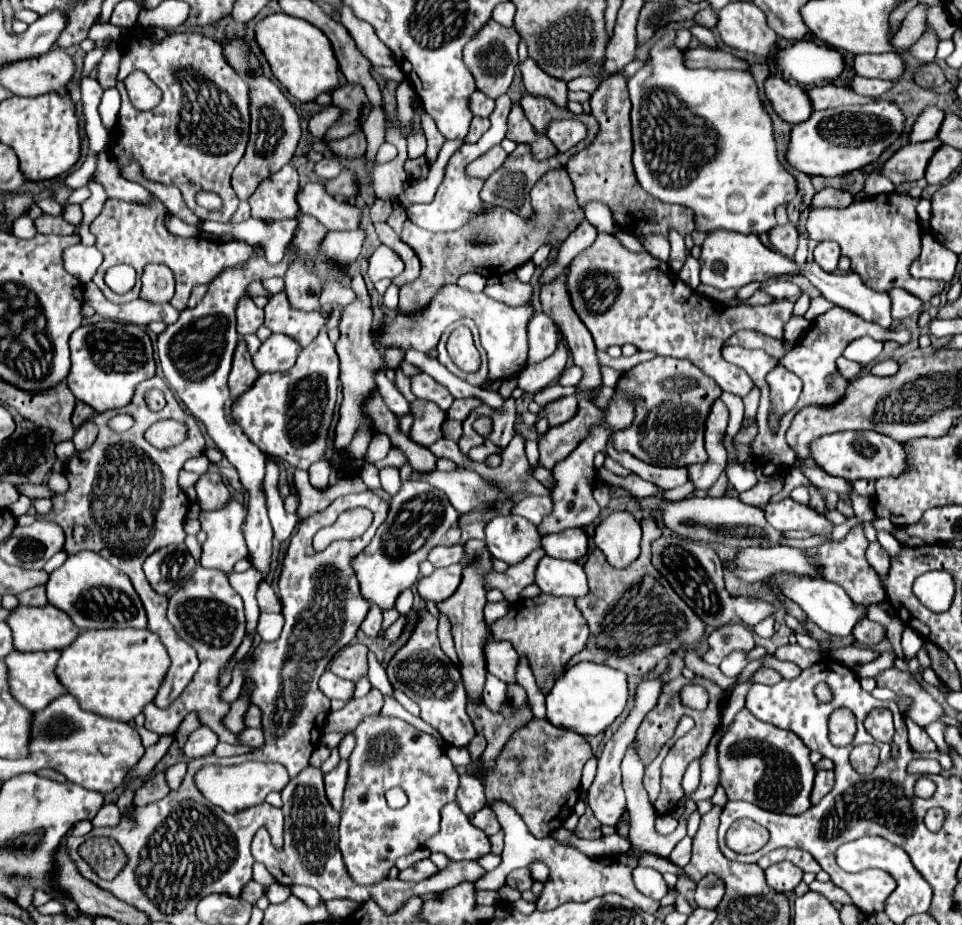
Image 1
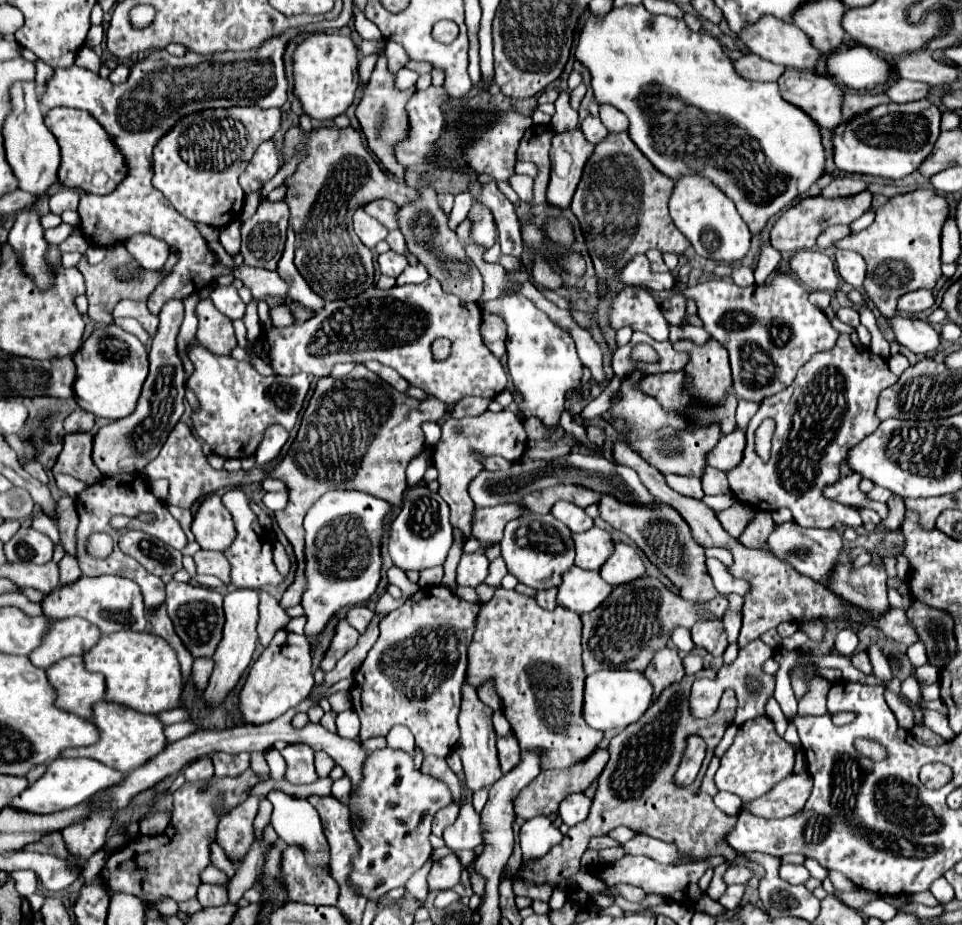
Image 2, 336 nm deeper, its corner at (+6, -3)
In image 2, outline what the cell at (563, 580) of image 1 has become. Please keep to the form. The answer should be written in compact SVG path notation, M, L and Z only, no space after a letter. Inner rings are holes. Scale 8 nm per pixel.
M574 567L566 577L562 577L562 585L558 587L558 605L576 613L588 613L602 605L612 589L614 587L608 585L598 571Z

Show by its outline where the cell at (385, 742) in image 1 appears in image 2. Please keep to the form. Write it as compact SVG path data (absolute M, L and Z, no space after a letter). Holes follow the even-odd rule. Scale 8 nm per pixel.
M386 747L386 749L378 749L378 751L372 751L372 753L370 753L370 757L368 757L368 761L366 761L366 765L364 765L364 779L362 779L362 785L358 785L356 795L350 797L350 811L352 811L352 817L354 817L356 821L360 821L360 825L362 825L362 833L354 833L354 835L356 835L356 841L360 843L360 855L354 859L354 869L352 869L350 879L356 881L356 885L360 887L360 891L362 891L368 899L374 901L374 899L386 895L386 891L390 891L390 889L394 889L394 887L404 887L406 881L408 881L408 879L410 879L410 877L412 877L412 875L414 875L414 873L416 873L428 859L430 859L432 845L430 845L428 837L430 837L430 833L432 833L432 831L430 831L432 817L436 815L438 809L446 807L446 805L450 805L450 803L452 803L452 801L450 801L450 793L446 793L446 785L442 785L442 781L434 781L434 777L422 777L420 771L414 769L414 765L412 765L412 757L406 755L404 751Z

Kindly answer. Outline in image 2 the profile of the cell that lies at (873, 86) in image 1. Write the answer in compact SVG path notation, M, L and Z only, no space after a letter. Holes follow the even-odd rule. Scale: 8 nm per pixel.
M898 79L892 87L886 89L886 95L892 97L894 103L908 103L908 101L924 99L928 95L928 91L930 91L930 85L928 83Z

